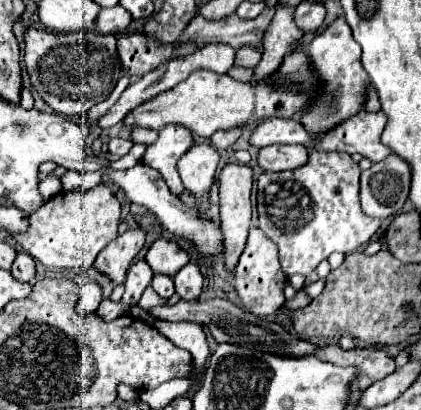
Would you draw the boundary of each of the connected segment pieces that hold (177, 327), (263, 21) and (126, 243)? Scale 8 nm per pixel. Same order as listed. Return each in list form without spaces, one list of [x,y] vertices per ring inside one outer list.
[[[158,322],[154,324],[162,334],[166,334],[176,346],[186,348],[188,352],[192,352],[194,358],[194,376],[200,374],[200,370],[204,368],[206,360],[208,360],[208,342],[206,342],[206,334],[202,330],[202,326],[196,326],[194,322]]]
[[[268,8],[260,14],[260,18],[254,20],[240,20],[238,16],[228,16],[218,22],[196,16],[192,24],[186,26],[184,34],[180,34],[180,42],[174,42],[172,46],[180,46],[182,42],[194,42],[196,46],[204,46],[208,42],[228,42],[234,48],[242,44],[260,46],[262,32],[272,20],[272,14],[274,8]]]
[[[132,228],[120,234],[116,240],[112,240],[96,258],[94,268],[104,272],[110,280],[116,284],[124,282],[126,272],[134,260],[134,256],[142,250],[146,242],[146,230],[144,228]]]

